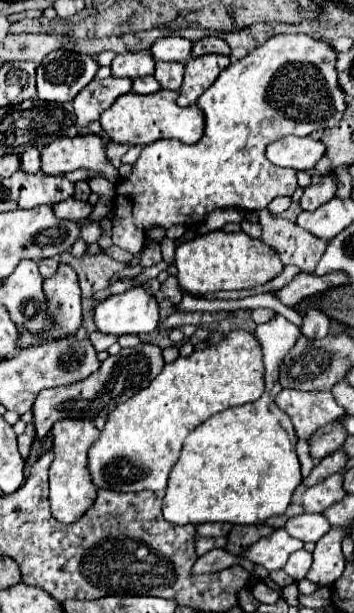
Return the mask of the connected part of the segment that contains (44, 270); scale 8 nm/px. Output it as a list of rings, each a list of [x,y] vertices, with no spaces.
[[[54,257],[54,259],[44,259],[44,261],[40,261],[38,265],[40,265],[40,273],[42,273],[44,277],[52,277],[52,275],[58,271],[60,261],[58,261],[58,257]]]

